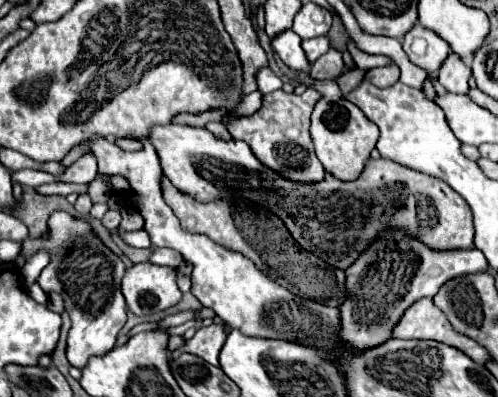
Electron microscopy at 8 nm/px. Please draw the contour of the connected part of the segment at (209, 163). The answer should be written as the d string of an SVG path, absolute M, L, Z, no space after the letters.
M166 124L166 126L154 126L150 132L150 142L154 144L164 176L184 194L194 196L198 202L214 202L214 200L246 200L256 206L264 206L274 216L278 216L292 238L306 248L308 252L316 254L318 258L326 260L330 266L346 270L358 256L378 240L378 236L386 234L392 228L398 228L400 232L408 236L416 236L432 250L470 250L474 248L474 226L468 204L450 190L448 184L444 184L438 178L414 172L402 164L396 164L392 160L368 160L364 166L364 172L352 182L338 180L330 172L320 182L314 184L298 184L294 180L286 180L286 176L280 176L280 172L274 172L272 168L266 168L250 150L250 146L242 140L230 140L224 142L216 138L206 128L192 128L192 126L178 126L178 124Z

